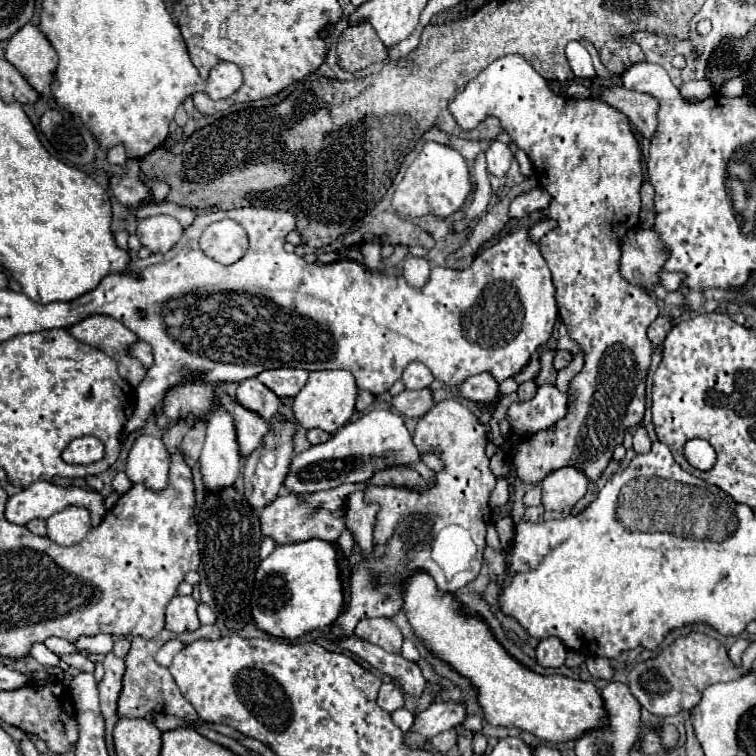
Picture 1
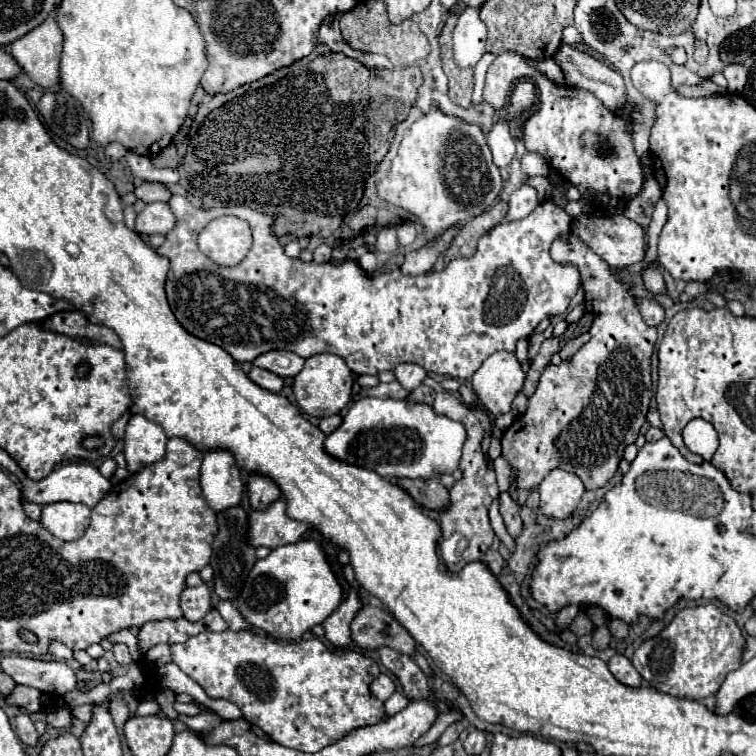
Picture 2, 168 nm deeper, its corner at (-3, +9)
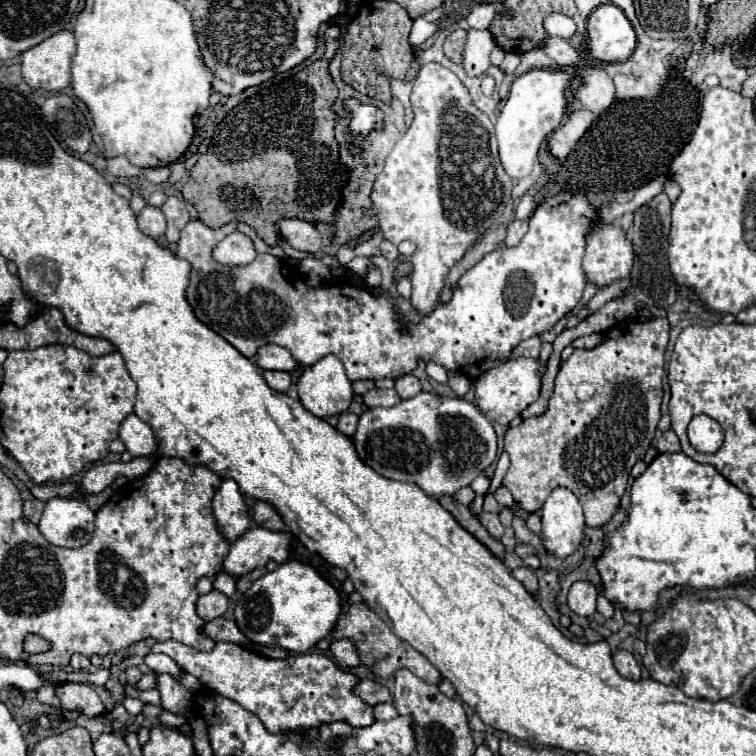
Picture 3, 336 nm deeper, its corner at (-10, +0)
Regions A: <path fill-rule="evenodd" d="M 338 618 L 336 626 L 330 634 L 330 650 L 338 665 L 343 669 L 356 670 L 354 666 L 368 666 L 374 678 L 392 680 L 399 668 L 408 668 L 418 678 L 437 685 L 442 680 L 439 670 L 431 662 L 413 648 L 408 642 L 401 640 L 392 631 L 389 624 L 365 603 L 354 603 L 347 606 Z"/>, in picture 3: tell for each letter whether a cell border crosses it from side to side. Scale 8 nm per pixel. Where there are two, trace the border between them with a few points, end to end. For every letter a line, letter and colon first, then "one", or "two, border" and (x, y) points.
A: two, border (331, 639), (346, 637), (353, 644), (362, 665)

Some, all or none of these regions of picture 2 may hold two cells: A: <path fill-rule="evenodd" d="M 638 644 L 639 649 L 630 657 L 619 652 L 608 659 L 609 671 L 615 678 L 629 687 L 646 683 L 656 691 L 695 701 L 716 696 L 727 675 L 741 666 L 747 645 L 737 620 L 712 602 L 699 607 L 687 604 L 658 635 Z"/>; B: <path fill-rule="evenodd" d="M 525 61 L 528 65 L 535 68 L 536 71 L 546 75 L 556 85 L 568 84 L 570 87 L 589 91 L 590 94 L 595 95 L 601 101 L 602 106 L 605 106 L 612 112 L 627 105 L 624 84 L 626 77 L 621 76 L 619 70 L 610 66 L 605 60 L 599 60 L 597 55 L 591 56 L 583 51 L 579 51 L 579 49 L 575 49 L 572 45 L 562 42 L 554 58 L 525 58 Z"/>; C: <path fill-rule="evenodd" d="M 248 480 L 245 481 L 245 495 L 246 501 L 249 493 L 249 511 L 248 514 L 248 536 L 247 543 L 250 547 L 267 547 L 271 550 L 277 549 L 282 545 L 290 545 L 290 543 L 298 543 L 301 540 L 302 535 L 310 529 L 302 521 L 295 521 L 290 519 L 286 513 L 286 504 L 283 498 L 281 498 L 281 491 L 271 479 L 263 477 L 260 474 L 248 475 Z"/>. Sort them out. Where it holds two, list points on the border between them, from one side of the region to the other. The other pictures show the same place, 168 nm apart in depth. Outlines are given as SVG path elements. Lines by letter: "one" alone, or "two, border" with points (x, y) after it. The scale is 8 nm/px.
A: two, border (630, 657), (629, 660), (632, 666), (645, 682)
B: two, border (554, 58), (563, 72), (566, 83)
C: two, border (280, 498), (264, 508), (251, 510)

